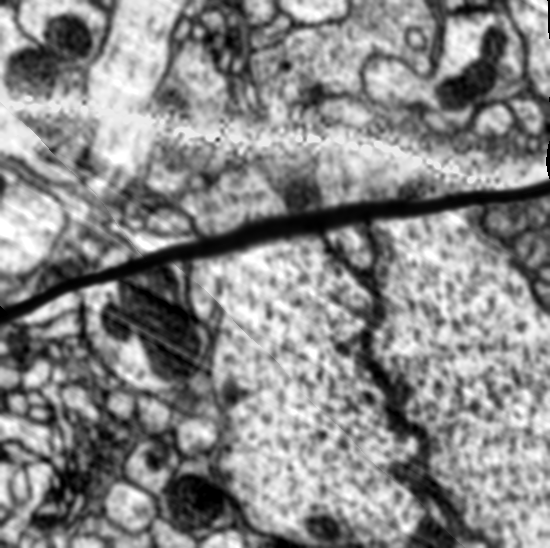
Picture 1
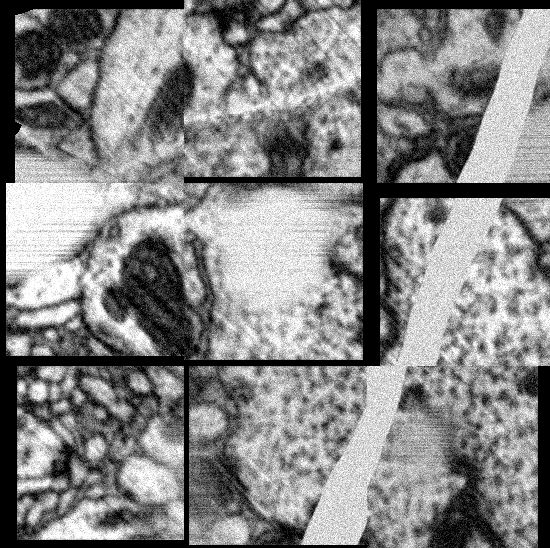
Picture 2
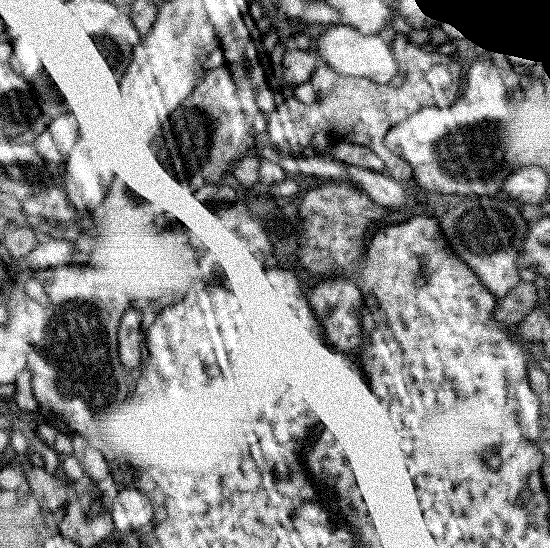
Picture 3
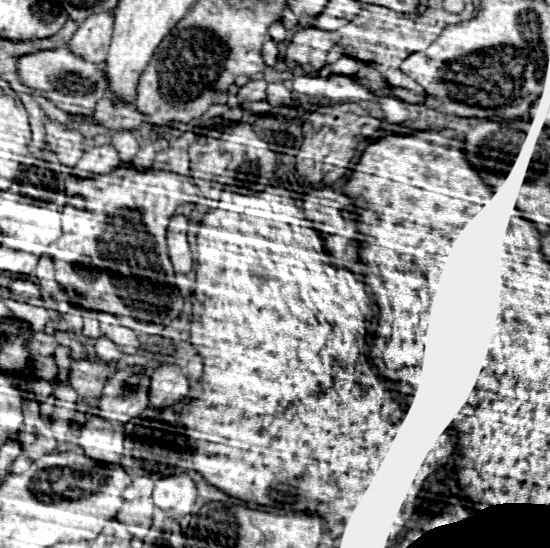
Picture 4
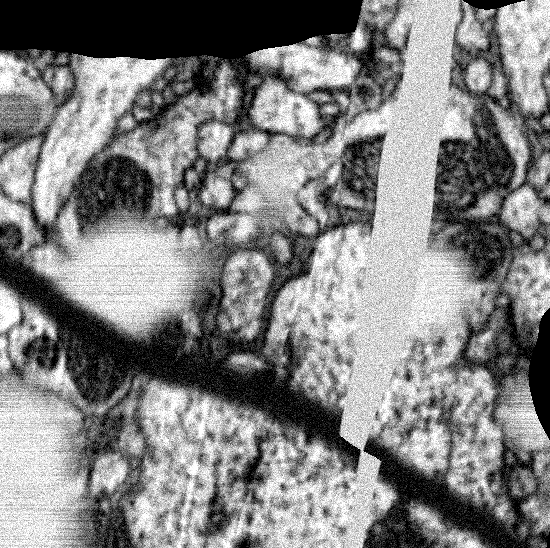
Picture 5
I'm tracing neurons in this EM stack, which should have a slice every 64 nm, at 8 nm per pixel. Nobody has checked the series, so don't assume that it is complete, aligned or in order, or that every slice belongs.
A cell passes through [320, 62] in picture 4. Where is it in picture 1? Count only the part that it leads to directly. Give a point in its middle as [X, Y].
[311, 62]

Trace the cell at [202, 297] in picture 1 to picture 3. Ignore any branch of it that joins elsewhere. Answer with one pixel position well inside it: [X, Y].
[129, 337]

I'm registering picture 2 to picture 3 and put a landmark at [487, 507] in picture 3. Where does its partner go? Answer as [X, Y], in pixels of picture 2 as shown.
[533, 426]

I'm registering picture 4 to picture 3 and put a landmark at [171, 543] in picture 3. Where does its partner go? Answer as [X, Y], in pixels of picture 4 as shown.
[205, 415]

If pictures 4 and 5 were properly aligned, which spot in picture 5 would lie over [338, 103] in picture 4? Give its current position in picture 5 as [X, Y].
[248, 245]

